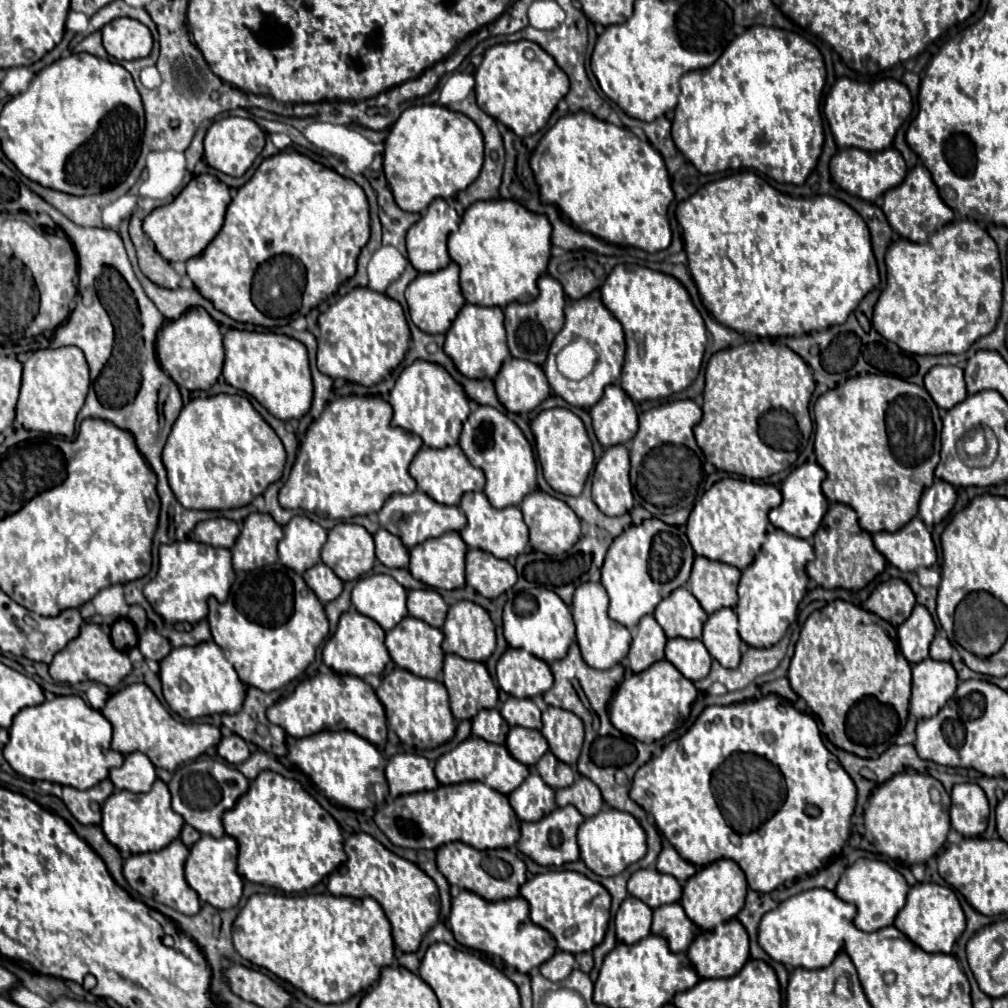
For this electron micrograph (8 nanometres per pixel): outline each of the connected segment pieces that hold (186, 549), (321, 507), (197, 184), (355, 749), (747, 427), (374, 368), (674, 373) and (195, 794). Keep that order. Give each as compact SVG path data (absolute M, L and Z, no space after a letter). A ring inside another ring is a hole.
M176 541L172 545L160 545L160 567L156 577L146 583L144 597L170 625L184 621L198 623L208 615L208 597L216 597L224 603L234 579L230 549L210 547L196 541Z
M340 397L332 401L318 421L306 431L306 441L300 445L296 463L286 485L280 489L280 505L284 509L304 509L310 513L324 513L330 519L352 519L356 515L378 513L386 499L394 493L414 493L416 481L408 473L408 465L422 447L420 437L406 429L392 425L392 407L380 397Z
M198 175L194 177L182 193L168 205L154 209L144 219L144 233L154 241L156 251L168 261L188 261L190 257L200 255L206 245L216 237L222 229L224 213L230 203L230 189L212 175Z
M320 731L310 737L302 737L288 749L288 761L300 767L328 799L336 801L346 809L362 811L372 805L378 807L388 795L388 783L384 777L384 757L370 741L352 731ZM370 789L376 795L376 803L368 799Z
M770 341L744 343L736 349L724 349L710 357L706 365L704 387L704 417L696 425L694 435L706 459L720 471L736 473L746 479L766 479L778 471L790 468L798 458L797 451L772 449L762 443L758 435L758 417L768 409L786 409L796 417L802 431L813 432L813 421L808 415L810 397L814 393L812 369L806 361L784 345Z
M356 287L318 317L318 369L332 379L372 387L396 369L410 345L410 329L398 301L368 287Z
M616 265L606 277L600 295L604 307L624 327L626 359L620 387L628 397L634 403L642 403L684 391L700 371L706 347L706 327L682 283L672 275L648 267Z
M190 761L178 767L172 775L172 781L168 783L170 795L172 795L172 809L184 817L188 825L192 825L196 831L212 837L224 837L222 827L222 815L230 811L236 801L248 791L250 781L234 767L220 763L220 761Z

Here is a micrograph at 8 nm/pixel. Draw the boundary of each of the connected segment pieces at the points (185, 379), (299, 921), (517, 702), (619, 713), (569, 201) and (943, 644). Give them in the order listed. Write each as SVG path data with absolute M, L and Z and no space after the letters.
M200 307L190 309L180 319L166 323L158 333L156 351L162 369L178 387L186 387L188 391L208 391L222 373L224 365L222 333L218 323Z
M256 893L248 899L244 909L238 913L232 933L234 933L234 947L244 959L248 959L250 963L254 963L258 967L272 971L276 977L280 977L282 981L288 981L290 985L294 985L296 989L304 991L308 997L312 997L320 1003L344 1003L352 995L368 989L370 985L374 985L378 981L382 967L392 965L392 959L394 959L394 941L392 941L392 933L390 933L390 923L386 919L382 907L378 905L378 901L374 901L370 897L352 899L352 897L334 897L334 895L260 895L260 893Z
M508 697L500 705L500 715L508 721L510 727L526 727L526 729L542 729L540 709L532 699Z
M658 661L644 673L632 673L618 685L610 703L610 721L624 735L630 735L642 743L654 743L688 719L696 695L698 691L692 681L688 681L674 665L668 665L668 661Z
M586 111L568 113L544 133L532 151L530 169L540 187L540 201L558 207L576 229L606 243L636 247L648 253L662 251L670 245L672 233L666 217L668 205L674 199L670 175L660 153L648 141L640 141L630 129L602 121Z
M940 631L930 645L930 657L934 661L950 661L950 655L952 655L952 645L946 639L946 635Z

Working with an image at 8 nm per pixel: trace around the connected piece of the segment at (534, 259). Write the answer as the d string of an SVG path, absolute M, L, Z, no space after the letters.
M492 199L492 201L476 201L472 203L452 237L448 237L448 255L460 267L460 287L462 295L468 303L482 307L506 307L508 303L528 303L538 297L536 281L546 273L550 261L550 233L552 227L544 215L530 213L516 201Z

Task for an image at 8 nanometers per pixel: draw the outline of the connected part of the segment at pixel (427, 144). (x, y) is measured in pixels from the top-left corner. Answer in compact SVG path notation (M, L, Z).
M442 105L408 107L390 129L383 153L383 172L396 205L410 213L424 211L436 197L448 199L466 189L480 173L484 139L478 125Z

